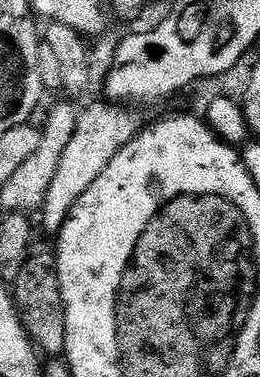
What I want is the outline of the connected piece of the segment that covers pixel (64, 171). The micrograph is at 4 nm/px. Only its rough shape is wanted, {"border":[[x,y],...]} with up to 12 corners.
{"border":[[109,100],[78,113],[39,217],[60,234],[79,196],[139,132]]}

